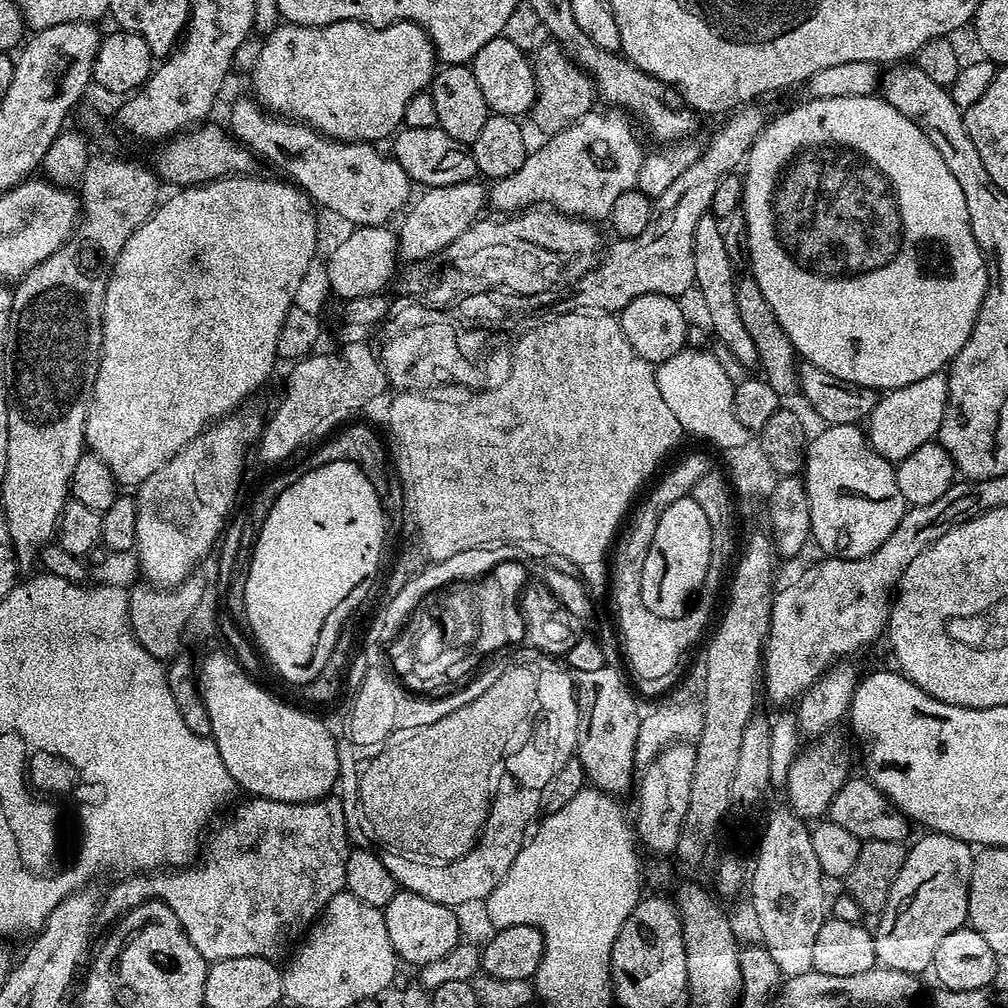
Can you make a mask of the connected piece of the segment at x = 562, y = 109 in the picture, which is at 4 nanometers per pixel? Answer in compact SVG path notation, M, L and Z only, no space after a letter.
M547 42L531 57L532 73L536 79L536 100L532 103L530 119L544 131L544 134L555 134L566 130L578 122L586 113L593 111L594 85L588 73L579 68L570 59L559 44Z

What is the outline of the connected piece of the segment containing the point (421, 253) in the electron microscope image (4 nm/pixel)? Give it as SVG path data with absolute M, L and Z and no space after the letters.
M476 180L462 182L458 186L429 188L421 193L420 197L417 195L411 201L410 207L403 213L404 221L398 227L398 252L408 262L439 256L446 246L450 246L450 242L454 242L454 238L458 238L458 234L476 223L483 213L480 211L484 204L486 208L486 188Z

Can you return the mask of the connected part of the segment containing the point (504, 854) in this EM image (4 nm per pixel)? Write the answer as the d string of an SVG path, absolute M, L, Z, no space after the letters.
M508 804L500 805L492 812L492 820L488 823L488 832L483 843L479 843L468 852L468 859L461 860L452 868L425 868L420 866L420 858L409 858L407 855L391 853L383 855L383 864L390 870L394 882L403 891L422 894L422 898L430 898L430 902L438 902L447 908L459 909L460 904L483 902L492 893L494 886L506 878L506 870L514 866L514 858L518 858L518 850L522 850L525 837L508 836L508 832L516 832L520 824Z

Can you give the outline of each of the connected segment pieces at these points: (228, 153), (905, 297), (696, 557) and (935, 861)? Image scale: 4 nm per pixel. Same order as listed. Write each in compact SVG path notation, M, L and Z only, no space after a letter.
M208 122L179 133L159 145L160 153L156 156L154 171L161 181L169 180L170 183L176 184L172 186L191 186L206 184L209 180L221 180L224 176L239 176L257 171L258 160L250 149L236 141L236 137L223 127L220 129L212 123Z
M883 95L821 100L808 98L805 101L805 104L800 104L773 120L771 117L765 123L764 131L752 144L742 168L742 231L749 238L747 263L752 264L750 274L758 282L758 290L766 294L766 302L770 302L774 318L778 318L782 330L786 330L786 338L790 338L795 346L797 357L818 366L818 370L826 370L826 374L834 374L834 378L842 378L846 382L867 388L891 390L910 386L910 382L922 382L922 378L930 378L930 374L935 372L944 372L958 350L966 346L988 289L988 265L970 230L966 197L962 195L946 162L942 162L938 150L934 150L930 138L926 138L926 134L922 134L922 130L918 130L918 126L914 126L906 114L894 110L894 106L890 106Z
M691 496L678 498L678 502L662 510L662 518L658 518L658 526L654 526L654 538L646 550L646 562L642 562L642 602L650 614L679 620L688 611L690 601L700 591L710 566L711 534L712 521Z
M928 832L908 848L906 862L890 886L890 898L875 925L876 959L890 970L927 973L934 962L934 950L946 934L968 924L968 887L972 877L973 845L941 832Z

